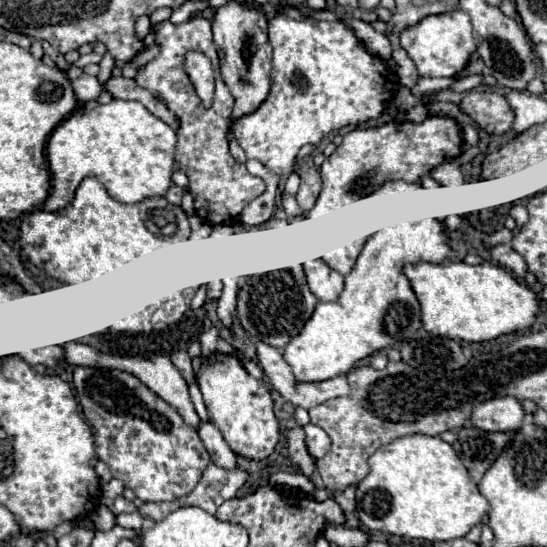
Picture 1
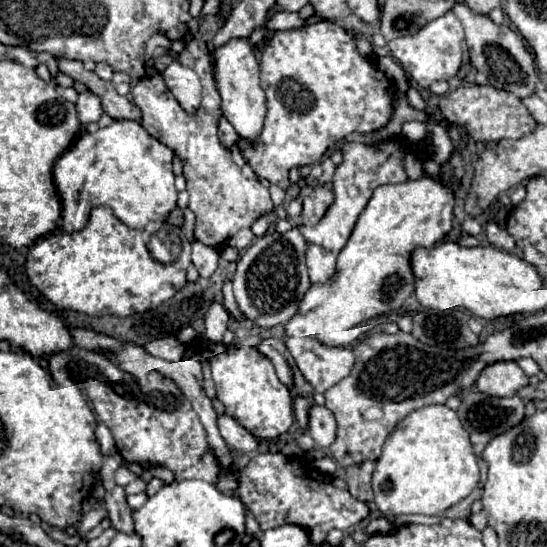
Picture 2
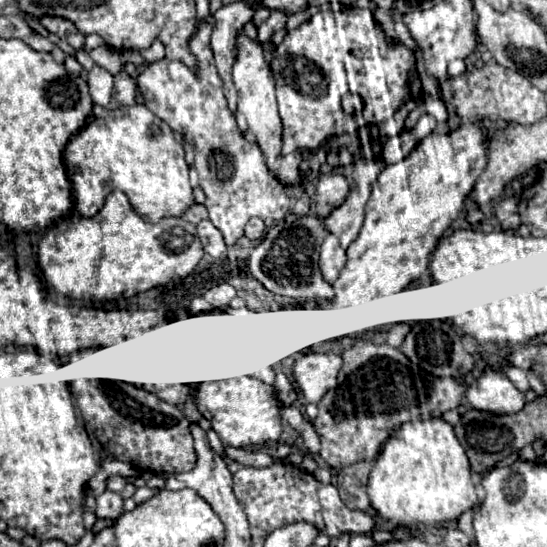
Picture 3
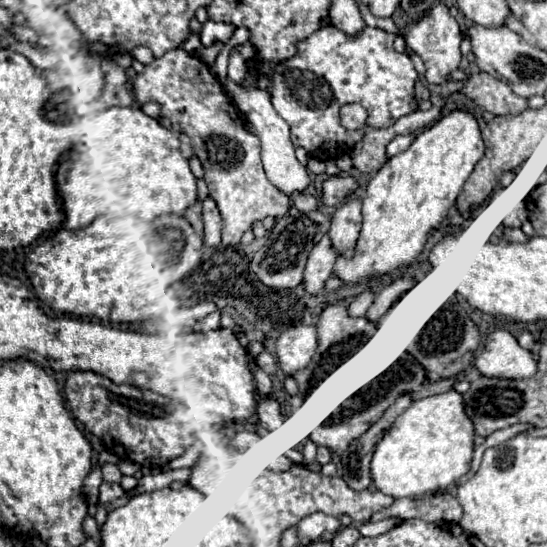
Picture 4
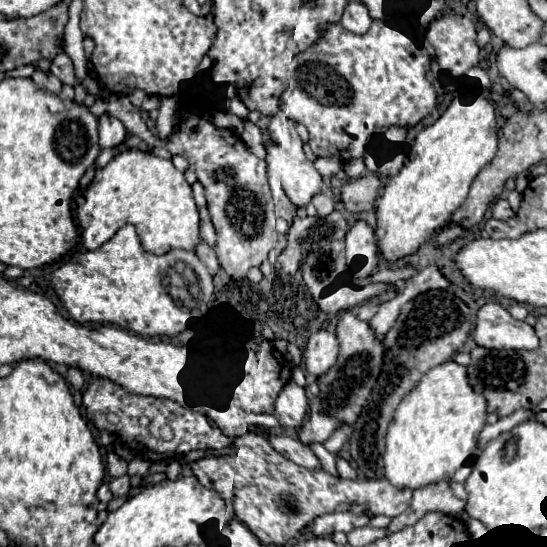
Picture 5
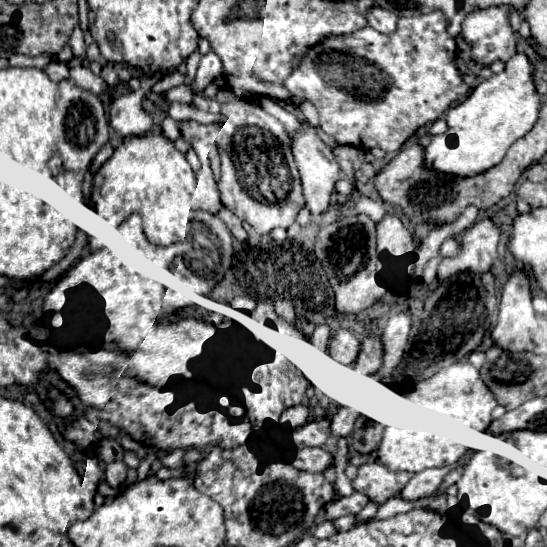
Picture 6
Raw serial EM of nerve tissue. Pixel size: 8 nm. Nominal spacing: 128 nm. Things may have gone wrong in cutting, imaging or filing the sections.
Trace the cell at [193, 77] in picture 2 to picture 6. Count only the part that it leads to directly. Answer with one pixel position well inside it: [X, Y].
[139, 13]

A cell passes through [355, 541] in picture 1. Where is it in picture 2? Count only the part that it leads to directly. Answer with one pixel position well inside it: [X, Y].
[378, 526]

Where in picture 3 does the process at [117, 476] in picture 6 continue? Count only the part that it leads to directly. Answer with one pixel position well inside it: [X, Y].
[110, 505]

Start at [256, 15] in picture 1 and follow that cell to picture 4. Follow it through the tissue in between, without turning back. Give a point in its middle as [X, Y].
[282, 167]

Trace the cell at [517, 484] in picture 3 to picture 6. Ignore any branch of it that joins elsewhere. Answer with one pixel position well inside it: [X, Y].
[511, 479]

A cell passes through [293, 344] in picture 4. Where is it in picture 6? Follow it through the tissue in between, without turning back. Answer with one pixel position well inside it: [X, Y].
[344, 348]

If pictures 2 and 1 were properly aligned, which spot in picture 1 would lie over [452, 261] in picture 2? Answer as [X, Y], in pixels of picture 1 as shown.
[462, 282]

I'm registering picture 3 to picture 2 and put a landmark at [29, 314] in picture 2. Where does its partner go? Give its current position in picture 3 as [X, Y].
[41, 307]

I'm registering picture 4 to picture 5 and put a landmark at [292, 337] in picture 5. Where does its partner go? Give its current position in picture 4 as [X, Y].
[274, 334]

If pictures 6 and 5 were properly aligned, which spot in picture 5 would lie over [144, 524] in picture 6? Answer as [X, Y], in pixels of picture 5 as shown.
[151, 520]

